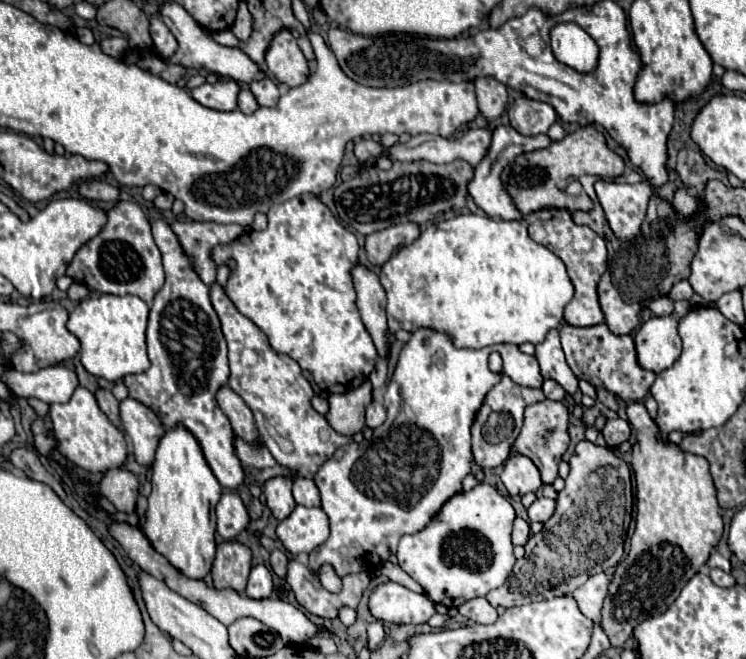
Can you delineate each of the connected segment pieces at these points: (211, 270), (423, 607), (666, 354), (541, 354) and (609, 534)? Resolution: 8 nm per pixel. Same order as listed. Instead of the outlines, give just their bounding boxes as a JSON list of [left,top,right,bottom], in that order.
[[171,221,243,285],[369,581,435,623],[635,300,689,373],[535,329,579,393],[535,439,633,585]]

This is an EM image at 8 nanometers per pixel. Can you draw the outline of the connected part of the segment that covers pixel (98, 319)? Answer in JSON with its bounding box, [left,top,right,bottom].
[67,295,149,381]

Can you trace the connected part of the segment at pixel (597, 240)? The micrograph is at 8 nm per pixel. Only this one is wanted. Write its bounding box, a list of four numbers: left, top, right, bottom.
[525,209,607,327]

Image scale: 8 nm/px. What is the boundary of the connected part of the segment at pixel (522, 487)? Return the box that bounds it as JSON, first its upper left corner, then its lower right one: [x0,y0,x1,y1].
[501,455,543,495]

